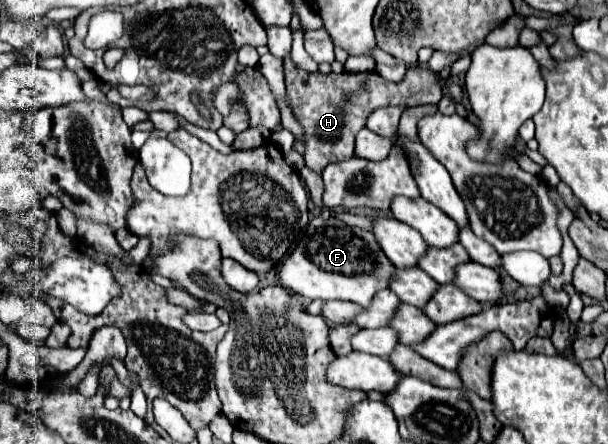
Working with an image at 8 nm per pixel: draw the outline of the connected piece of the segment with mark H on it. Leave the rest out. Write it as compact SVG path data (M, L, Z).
M285 57L285 83L289 105L293 107L295 117L305 129L305 165L317 173L323 171L329 163L339 163L353 157L355 135L365 127L367 115L379 107L387 105L437 105L441 99L439 77L429 69L409 69L401 83L383 79L379 73L307 73L297 69L291 63L291 57Z

